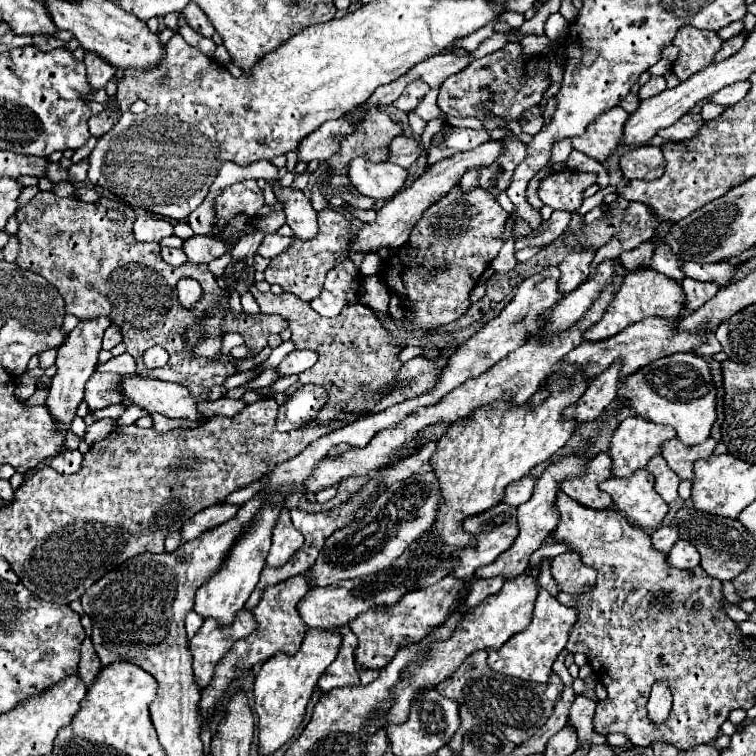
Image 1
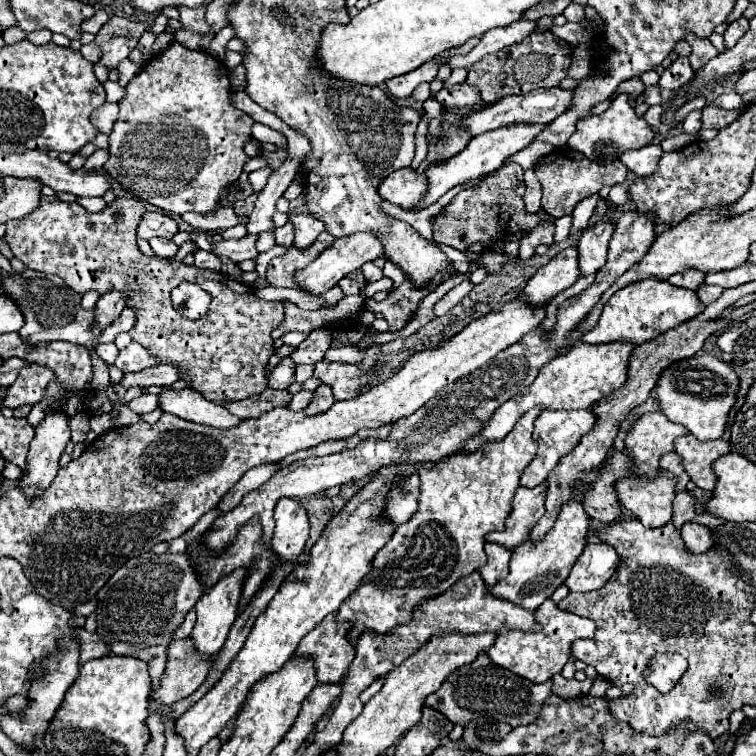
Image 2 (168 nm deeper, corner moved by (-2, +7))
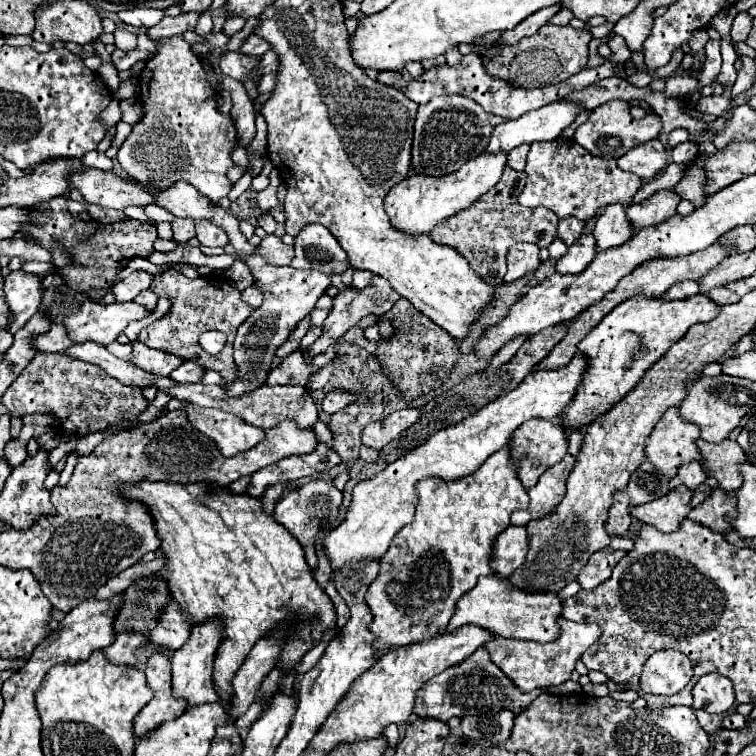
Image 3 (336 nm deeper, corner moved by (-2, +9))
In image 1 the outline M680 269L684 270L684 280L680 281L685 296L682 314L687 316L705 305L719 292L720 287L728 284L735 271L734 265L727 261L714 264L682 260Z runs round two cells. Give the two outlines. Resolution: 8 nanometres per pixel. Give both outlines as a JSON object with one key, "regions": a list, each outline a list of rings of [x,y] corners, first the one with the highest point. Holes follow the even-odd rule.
{"regions":[[[[682,260],[680,269],[684,270],[686,277],[693,280],[710,282],[720,287],[728,284],[735,271],[734,265],[727,261],[718,261],[714,264],[702,264],[700,262]]],[[[684,277],[680,283],[685,296],[682,314],[687,316],[690,312],[696,311],[705,305],[719,292],[720,286],[710,282],[693,280],[691,277]]]]}

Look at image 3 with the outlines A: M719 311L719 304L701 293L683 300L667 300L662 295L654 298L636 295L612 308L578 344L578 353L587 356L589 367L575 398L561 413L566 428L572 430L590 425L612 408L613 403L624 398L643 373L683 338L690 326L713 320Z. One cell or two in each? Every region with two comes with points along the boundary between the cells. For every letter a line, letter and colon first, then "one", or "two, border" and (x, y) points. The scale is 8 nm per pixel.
A: one

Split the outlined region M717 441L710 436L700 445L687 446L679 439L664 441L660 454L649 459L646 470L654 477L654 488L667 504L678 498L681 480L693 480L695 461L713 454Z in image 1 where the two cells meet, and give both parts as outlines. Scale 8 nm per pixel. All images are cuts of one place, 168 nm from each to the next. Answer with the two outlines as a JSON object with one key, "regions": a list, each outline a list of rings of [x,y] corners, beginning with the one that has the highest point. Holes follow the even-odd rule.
{"regions":[[[[710,436],[703,443],[695,446],[687,446],[679,439],[673,438],[664,441],[660,448],[660,454],[679,478],[693,480],[695,461],[711,457],[716,445],[717,441]]],[[[661,454],[649,459],[646,470],[654,477],[654,488],[667,504],[678,498],[678,486],[682,479],[670,469]]]]}

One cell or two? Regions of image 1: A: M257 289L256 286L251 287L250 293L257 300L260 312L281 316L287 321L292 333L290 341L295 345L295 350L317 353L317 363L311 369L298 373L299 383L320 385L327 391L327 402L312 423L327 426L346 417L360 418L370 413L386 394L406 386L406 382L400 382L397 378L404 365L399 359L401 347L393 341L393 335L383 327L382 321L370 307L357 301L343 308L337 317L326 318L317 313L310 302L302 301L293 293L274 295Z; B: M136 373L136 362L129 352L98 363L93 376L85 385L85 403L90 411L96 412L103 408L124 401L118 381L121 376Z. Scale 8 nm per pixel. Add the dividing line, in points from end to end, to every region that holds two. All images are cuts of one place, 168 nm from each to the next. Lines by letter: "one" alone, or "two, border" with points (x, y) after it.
A: one
B: two, border (96, 370), (116, 372), (120, 376)

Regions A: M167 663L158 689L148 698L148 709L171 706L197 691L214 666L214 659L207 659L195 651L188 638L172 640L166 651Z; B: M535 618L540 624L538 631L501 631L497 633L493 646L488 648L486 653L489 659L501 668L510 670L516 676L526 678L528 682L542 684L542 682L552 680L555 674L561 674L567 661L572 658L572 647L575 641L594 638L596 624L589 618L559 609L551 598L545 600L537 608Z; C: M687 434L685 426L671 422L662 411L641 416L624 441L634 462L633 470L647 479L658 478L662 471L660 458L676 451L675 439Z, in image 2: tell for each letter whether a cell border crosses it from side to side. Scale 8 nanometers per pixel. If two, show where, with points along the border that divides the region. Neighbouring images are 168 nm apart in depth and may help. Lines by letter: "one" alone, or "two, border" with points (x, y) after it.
A: one
B: one
C: one

